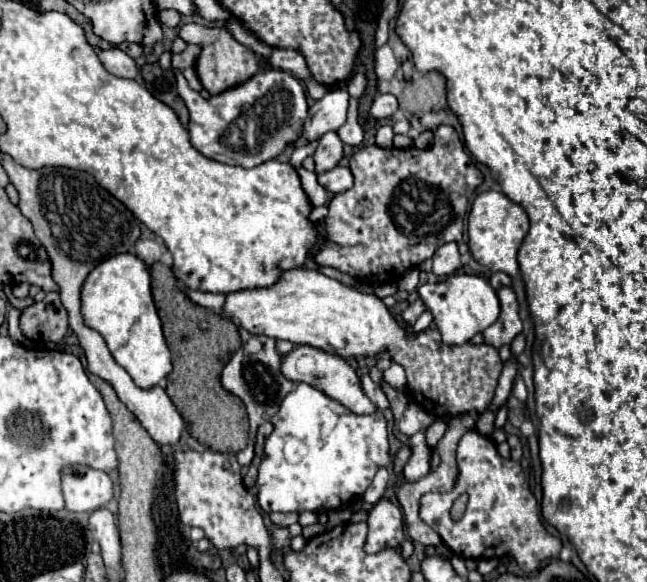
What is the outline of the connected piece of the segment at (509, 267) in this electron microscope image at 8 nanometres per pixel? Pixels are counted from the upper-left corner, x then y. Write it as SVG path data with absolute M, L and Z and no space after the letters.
M487 190L475 198L471 212L469 212L469 222L467 222L469 250L481 266L485 266L493 272L501 270L515 280L519 274L517 250L519 250L521 240L525 238L527 230L529 230L529 218L525 214L525 210L519 204L511 202L503 192Z

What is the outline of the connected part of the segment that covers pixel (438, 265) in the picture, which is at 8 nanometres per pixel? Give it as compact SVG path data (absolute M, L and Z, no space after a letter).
M455 242L443 244L437 248L433 256L433 274L437 276L449 276L461 268L461 258L459 258L459 248Z

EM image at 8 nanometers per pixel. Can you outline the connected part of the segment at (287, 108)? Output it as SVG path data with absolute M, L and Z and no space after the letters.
M175 70L175 76L179 96L185 100L191 114L191 144L207 158L223 164L255 168L267 160L277 158L303 134L301 126L305 124L307 114L307 94L301 82L283 70L261 70L249 80L239 82L207 100L187 86L187 80L179 70Z

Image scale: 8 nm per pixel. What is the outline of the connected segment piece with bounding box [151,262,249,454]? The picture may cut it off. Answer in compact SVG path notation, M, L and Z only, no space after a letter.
M155 262L151 266L151 290L153 300L163 322L165 340L171 350L173 370L167 378L167 394L185 418L189 432L203 446L215 452L239 452L247 446L249 420L245 404L221 386L221 370L229 358L241 348L241 336L237 326L209 308L195 306L179 290L179 282L171 268Z

